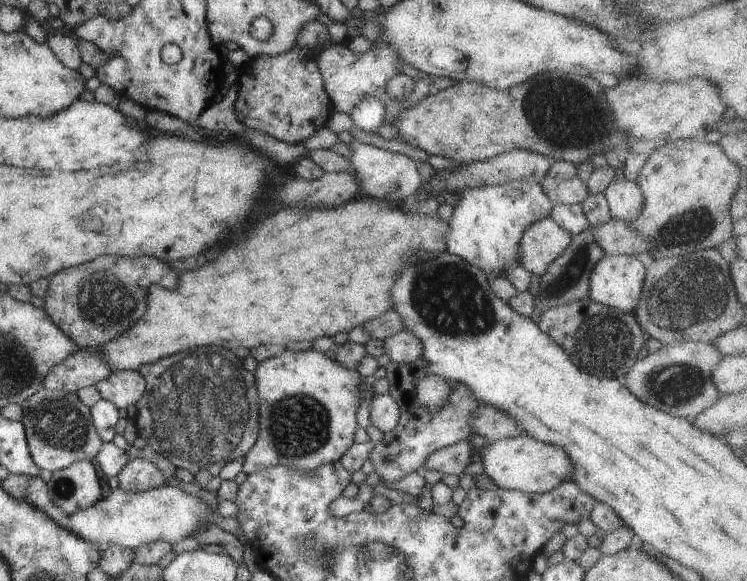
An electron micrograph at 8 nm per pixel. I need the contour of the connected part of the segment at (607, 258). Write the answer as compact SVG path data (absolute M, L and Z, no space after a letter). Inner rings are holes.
M604 254L591 273L588 299L612 309L634 312L642 293L646 272L647 264L631 255Z

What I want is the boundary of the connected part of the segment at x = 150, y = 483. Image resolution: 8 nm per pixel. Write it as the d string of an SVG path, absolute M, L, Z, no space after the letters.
M130 459L117 475L122 491L140 493L167 485L166 476L149 461Z

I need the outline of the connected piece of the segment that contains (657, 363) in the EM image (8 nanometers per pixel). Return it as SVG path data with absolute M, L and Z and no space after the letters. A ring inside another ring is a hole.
M687 341L664 344L646 358L638 359L622 382L626 380L626 388L642 403L671 416L692 420L719 400L720 394L712 383L711 373L721 358L710 343Z

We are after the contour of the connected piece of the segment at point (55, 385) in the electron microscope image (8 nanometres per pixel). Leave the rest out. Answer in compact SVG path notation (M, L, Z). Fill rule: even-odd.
M79 349L47 373L43 390L77 394L82 388L95 386L111 372L98 350Z

